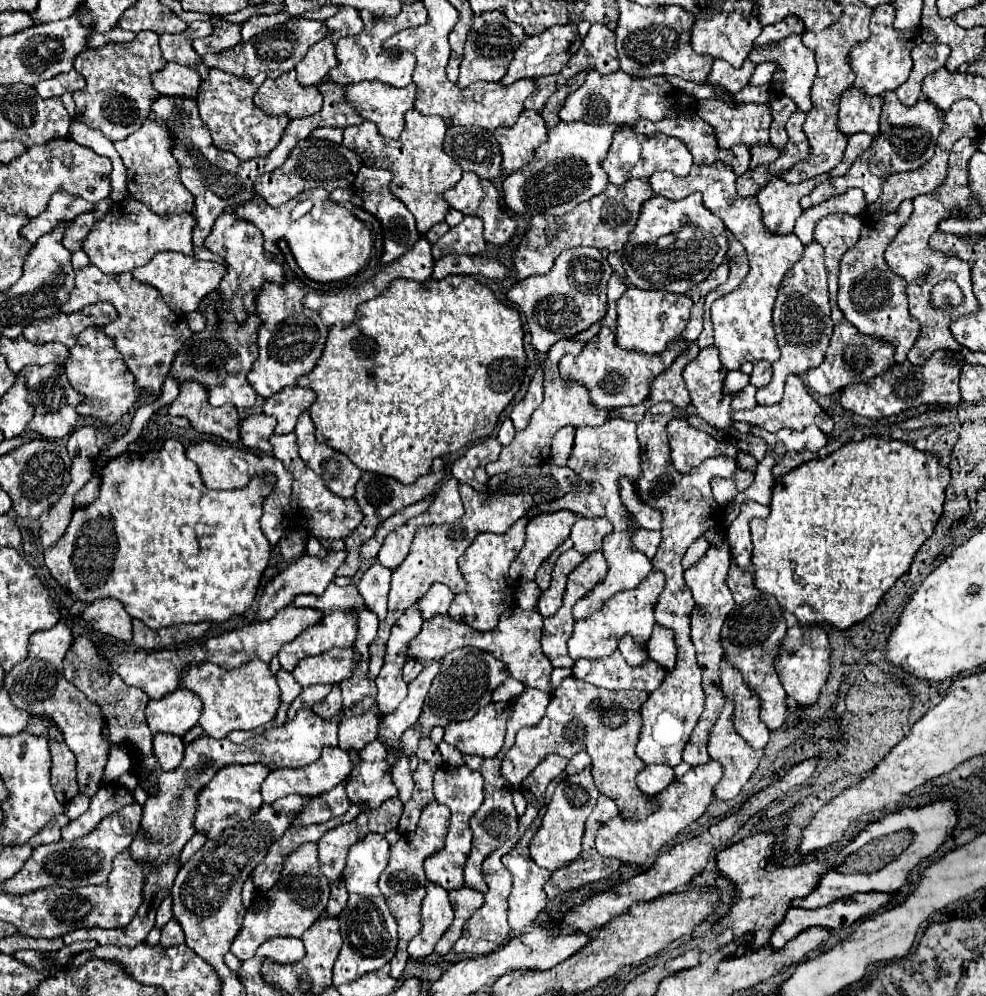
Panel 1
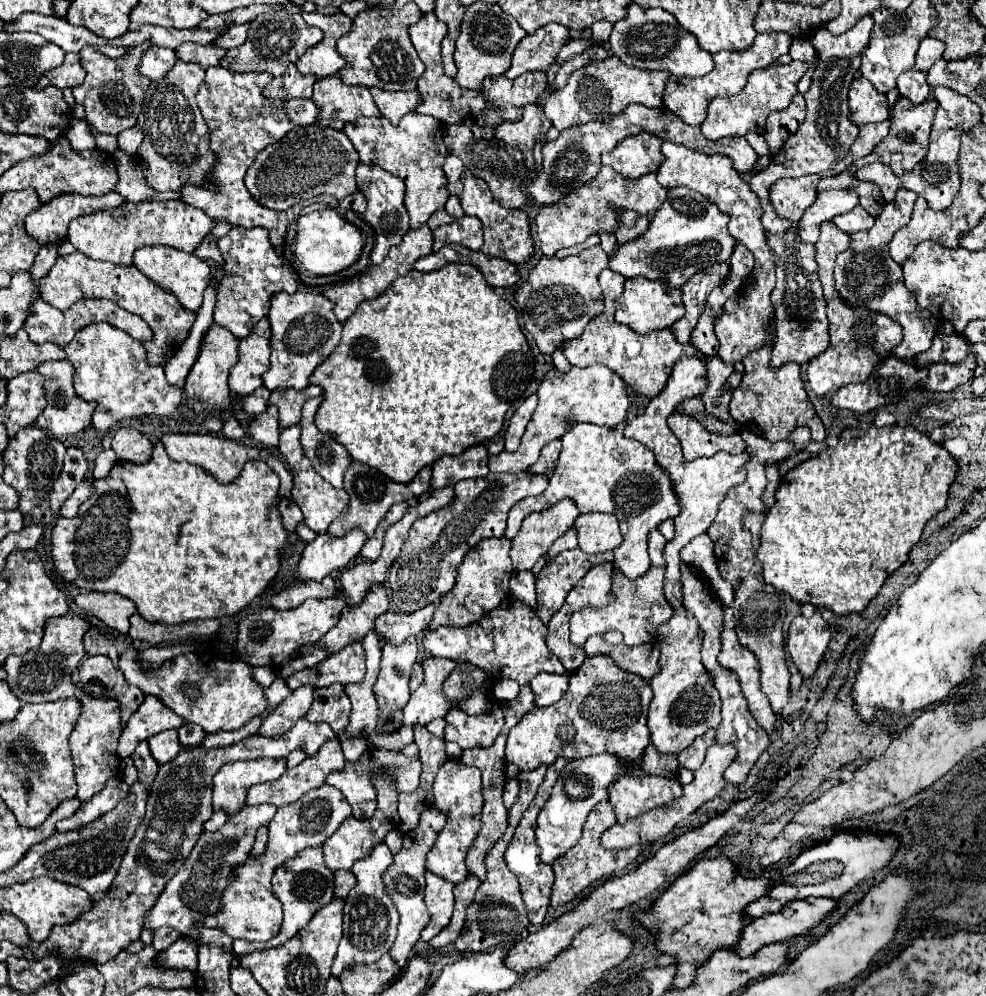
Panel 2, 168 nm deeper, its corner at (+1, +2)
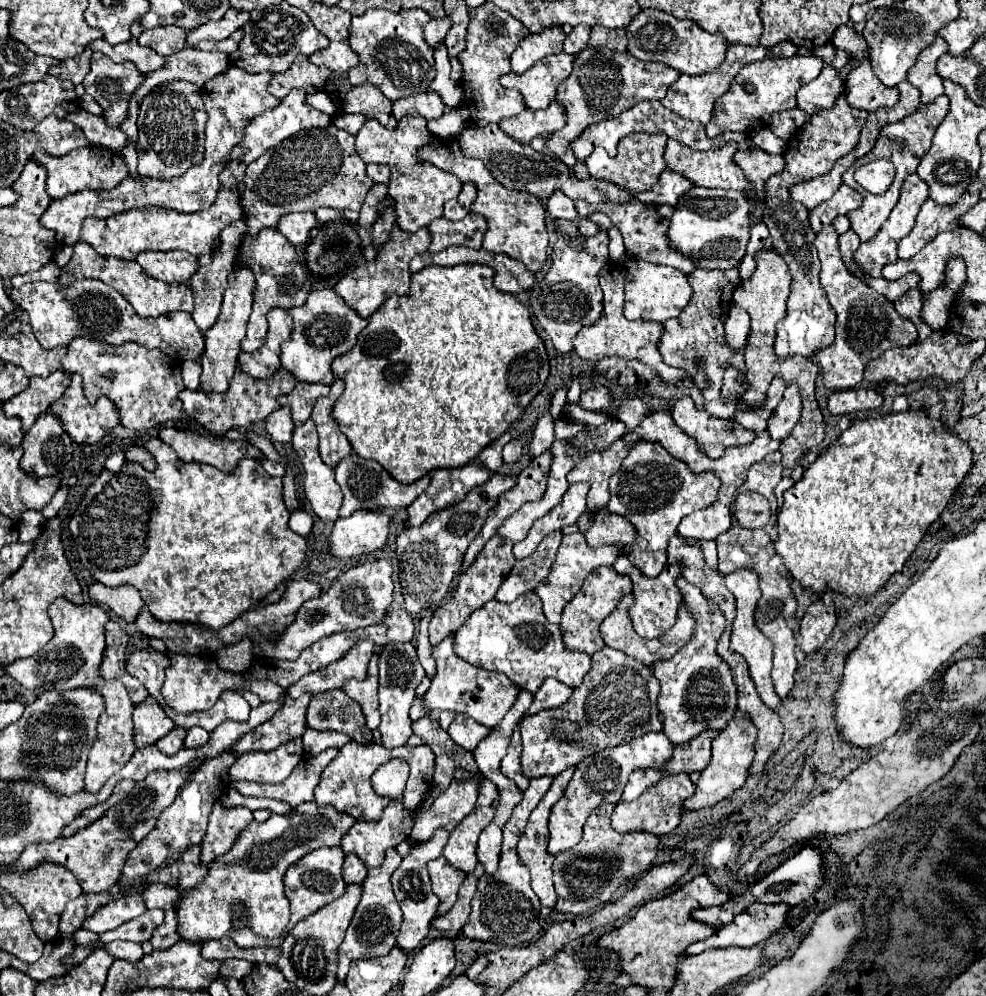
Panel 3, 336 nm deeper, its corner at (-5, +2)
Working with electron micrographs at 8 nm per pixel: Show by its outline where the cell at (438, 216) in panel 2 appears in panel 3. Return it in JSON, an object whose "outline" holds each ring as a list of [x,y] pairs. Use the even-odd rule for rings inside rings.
{"outline":[[[449,200],[449,202],[445,204],[443,216],[445,216],[447,220],[463,220],[463,218],[467,216],[467,212],[465,212],[465,208],[461,208],[461,204],[459,204],[457,200]]]}

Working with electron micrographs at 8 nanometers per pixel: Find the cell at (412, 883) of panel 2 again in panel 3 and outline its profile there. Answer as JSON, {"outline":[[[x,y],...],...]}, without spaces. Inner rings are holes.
{"outline":[[[437,828],[431,840],[425,840],[425,842],[419,842],[419,844],[413,846],[409,856],[403,858],[401,866],[391,876],[395,898],[397,898],[397,902],[403,910],[403,924],[401,924],[401,930],[399,930],[399,936],[397,936],[397,946],[405,954],[409,954],[409,952],[413,952],[421,946],[421,942],[425,940],[425,936],[429,932],[431,920],[437,916],[439,898],[431,890],[431,880],[429,880],[429,874],[427,874],[427,862],[441,856],[441,850],[443,850],[447,838],[449,838],[449,832],[445,828]]]}

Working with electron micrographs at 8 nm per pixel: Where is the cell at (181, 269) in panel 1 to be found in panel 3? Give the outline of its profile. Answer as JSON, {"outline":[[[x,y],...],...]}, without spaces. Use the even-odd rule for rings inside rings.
{"outline":[[[145,250],[145,252],[139,252],[137,262],[153,278],[159,278],[163,282],[179,282],[187,286],[191,284],[191,276],[199,268],[197,258],[181,250],[171,250],[171,252]]]}

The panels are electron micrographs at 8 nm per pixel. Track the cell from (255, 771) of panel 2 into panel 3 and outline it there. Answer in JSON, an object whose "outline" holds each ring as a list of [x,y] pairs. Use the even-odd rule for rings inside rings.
{"outline":[[[301,738],[281,744],[269,752],[247,752],[237,758],[229,768],[229,782],[249,780],[249,782],[269,782],[277,784],[287,780],[291,770],[303,760]]]}

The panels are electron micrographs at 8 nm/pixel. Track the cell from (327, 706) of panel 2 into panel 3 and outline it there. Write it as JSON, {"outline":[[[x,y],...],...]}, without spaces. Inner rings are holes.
{"outline":[[[327,690],[319,696],[313,696],[307,708],[307,724],[315,730],[335,730],[349,734],[359,744],[371,742],[371,730],[363,720],[359,704],[343,690]]]}

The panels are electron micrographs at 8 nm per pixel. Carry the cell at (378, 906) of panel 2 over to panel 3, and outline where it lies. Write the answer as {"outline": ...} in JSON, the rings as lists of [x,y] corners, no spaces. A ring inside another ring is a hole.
{"outline":[[[389,848],[385,854],[385,862],[377,868],[371,868],[367,872],[367,880],[363,882],[363,896],[361,902],[355,910],[355,916],[347,928],[347,936],[343,940],[343,944],[339,946],[339,970],[337,970],[337,980],[345,980],[347,972],[349,972],[349,964],[353,960],[359,958],[381,958],[387,956],[391,952],[391,948],[395,946],[395,938],[399,934],[403,916],[401,916],[401,908],[393,896],[391,890],[391,874],[397,870],[397,866],[401,864],[401,856],[397,854],[395,848]]]}

